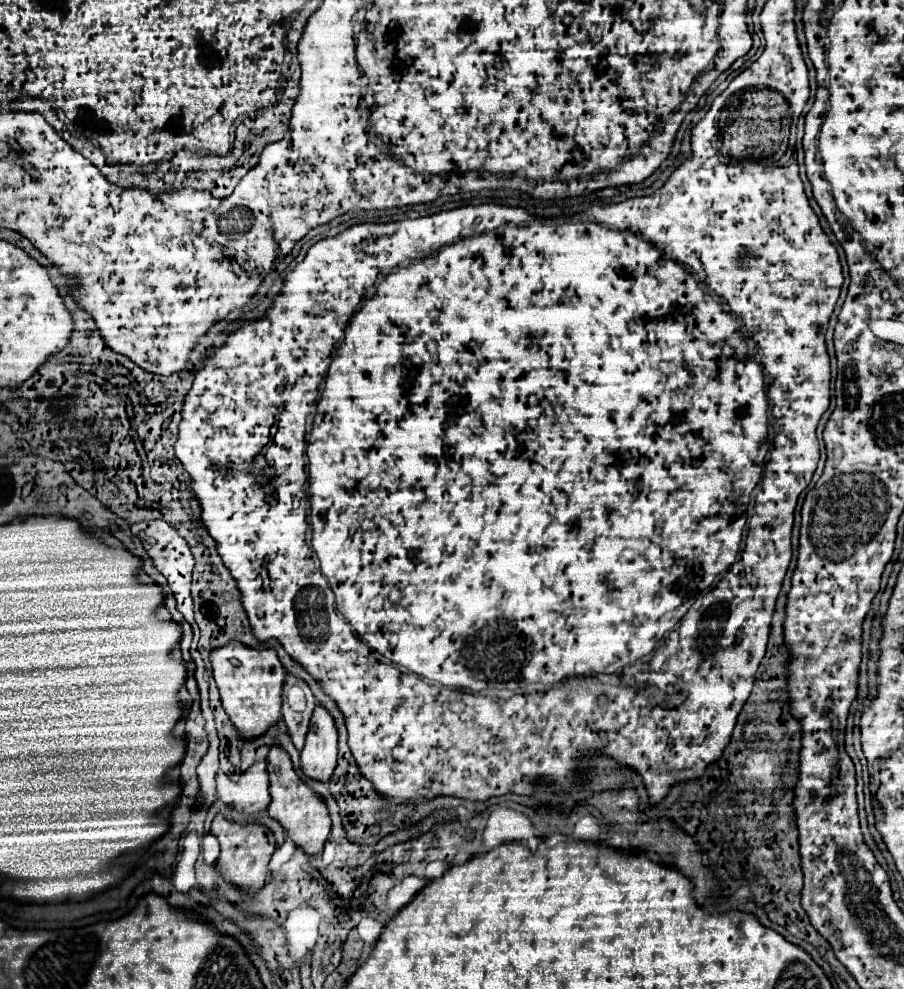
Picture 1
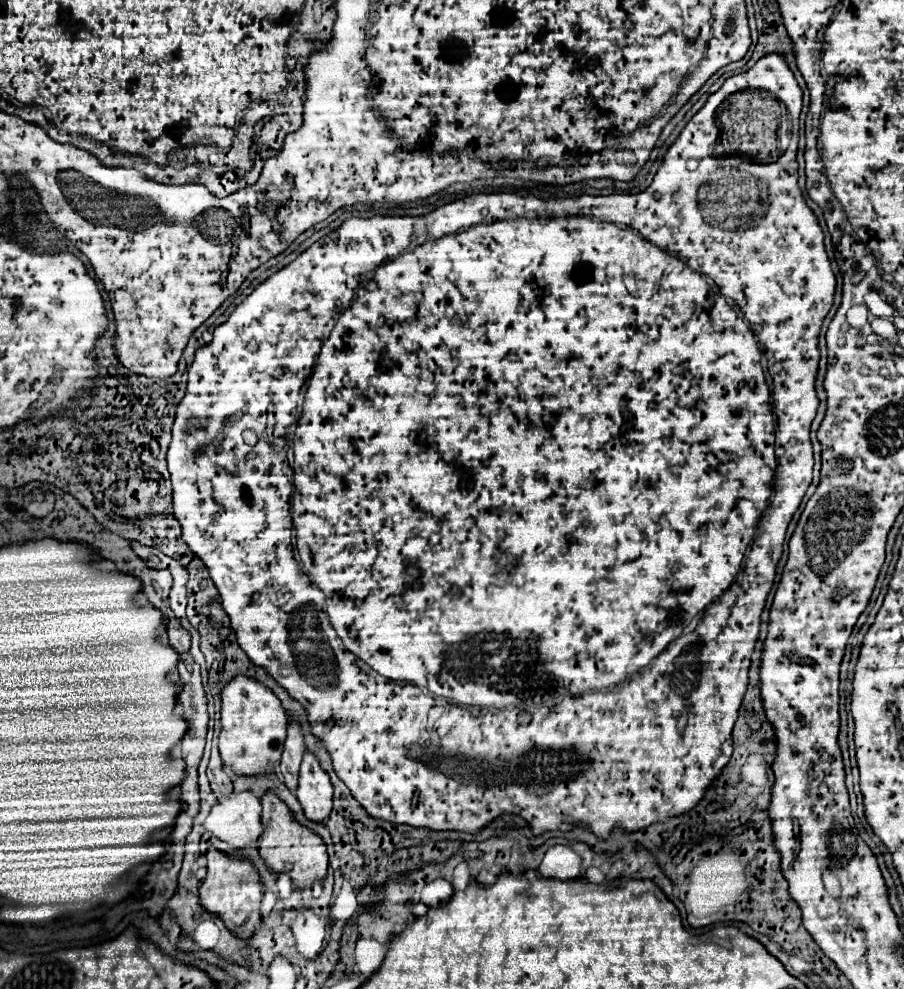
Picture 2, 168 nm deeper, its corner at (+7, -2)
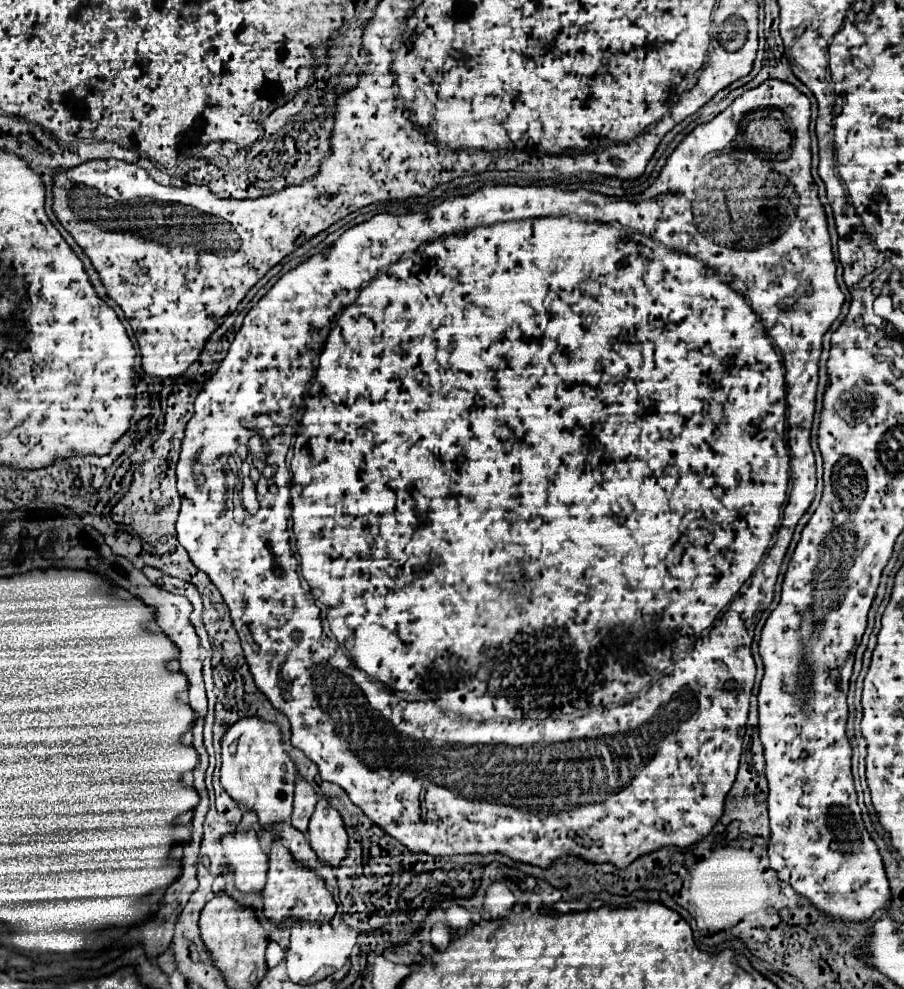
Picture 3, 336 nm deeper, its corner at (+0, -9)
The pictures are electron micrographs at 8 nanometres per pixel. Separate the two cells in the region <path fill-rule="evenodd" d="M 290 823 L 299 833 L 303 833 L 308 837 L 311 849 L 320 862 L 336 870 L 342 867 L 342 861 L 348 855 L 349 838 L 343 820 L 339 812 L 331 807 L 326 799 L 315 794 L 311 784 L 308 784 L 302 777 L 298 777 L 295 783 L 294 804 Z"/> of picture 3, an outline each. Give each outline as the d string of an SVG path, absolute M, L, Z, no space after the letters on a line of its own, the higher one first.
M298 777L295 783L290 823L299 833L306 835L306 832L308 832L308 824L319 799L320 796L315 794L311 784L308 784L302 777Z
M323 797L311 815L306 837L320 862L336 870L342 867L348 855L349 835L339 812Z

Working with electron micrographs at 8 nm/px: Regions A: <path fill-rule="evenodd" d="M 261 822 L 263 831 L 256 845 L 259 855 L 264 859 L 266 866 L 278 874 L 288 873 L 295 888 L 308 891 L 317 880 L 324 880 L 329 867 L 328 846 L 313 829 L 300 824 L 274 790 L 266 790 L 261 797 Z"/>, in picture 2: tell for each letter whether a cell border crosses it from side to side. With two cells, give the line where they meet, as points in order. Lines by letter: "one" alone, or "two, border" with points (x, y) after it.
A: one

